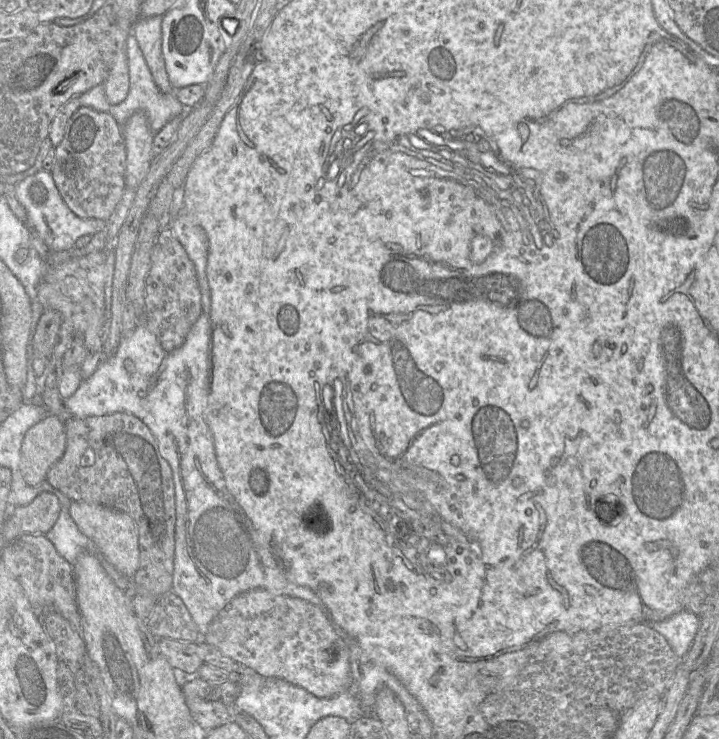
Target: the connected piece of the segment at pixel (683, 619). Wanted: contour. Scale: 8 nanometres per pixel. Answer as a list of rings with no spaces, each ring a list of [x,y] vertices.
[[[682,610],[665,620],[650,623],[650,626],[668,641],[674,653],[681,658],[693,643],[700,618],[688,610]]]

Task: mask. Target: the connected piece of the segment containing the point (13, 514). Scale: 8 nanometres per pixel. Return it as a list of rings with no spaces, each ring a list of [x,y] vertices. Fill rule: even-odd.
[[[42,492],[28,505],[10,508],[8,517],[22,533],[45,534],[54,526],[60,509],[60,502],[54,494]]]

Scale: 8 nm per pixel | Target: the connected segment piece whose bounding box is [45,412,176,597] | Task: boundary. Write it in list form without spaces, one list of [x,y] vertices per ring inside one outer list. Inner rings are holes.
[[[125,412],[86,418],[72,416],[64,419],[64,426],[65,453],[48,470],[45,480],[71,501],[97,503],[128,514],[137,526],[139,545],[139,566],[132,581],[155,597],[171,591],[175,556],[175,488],[171,467],[161,455],[155,436],[138,417]]]

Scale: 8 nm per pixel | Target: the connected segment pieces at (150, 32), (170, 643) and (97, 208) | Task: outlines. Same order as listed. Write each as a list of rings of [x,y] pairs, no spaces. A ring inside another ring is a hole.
[[[163,16],[140,17],[132,26],[132,34],[156,85],[172,92],[173,87],[166,72],[162,53],[162,18]]]
[[[158,638],[158,647],[174,670],[181,670],[188,676],[197,675],[204,663],[198,654],[197,642],[183,642],[170,638]]]
[[[80,107],[69,118],[63,139],[55,147],[51,175],[63,201],[77,216],[107,221],[126,188],[125,160],[121,126],[113,116]]]

